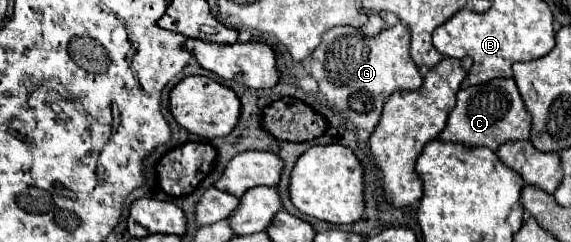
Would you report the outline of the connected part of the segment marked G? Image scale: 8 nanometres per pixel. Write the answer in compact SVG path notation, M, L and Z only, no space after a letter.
M399 25L399 31L393 31L393 27L383 29L375 37L367 37L353 27L333 27L331 31L327 31L327 35L323 35L321 45L311 55L311 77L319 83L319 93L333 107L339 107L339 111L349 117L355 129L363 129L367 133L373 133L375 125L379 123L383 103L389 99L391 93L401 89L417 91L421 87L421 73L409 57L409 29L403 25Z

